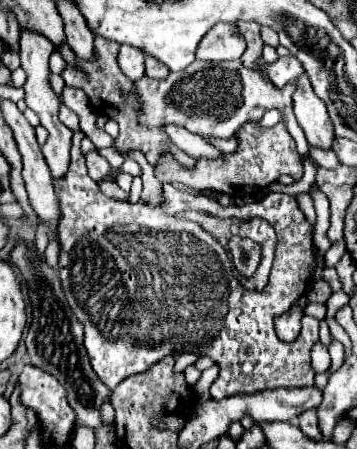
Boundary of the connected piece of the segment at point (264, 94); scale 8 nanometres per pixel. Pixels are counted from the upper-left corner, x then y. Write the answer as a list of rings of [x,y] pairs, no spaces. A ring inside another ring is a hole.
[[[194,61],[184,71],[170,73],[166,79],[150,79],[144,77],[136,81],[136,95],[142,103],[140,123],[146,127],[162,127],[162,125],[178,125],[188,129],[190,133],[202,137],[218,137],[230,139],[238,133],[238,129],[248,121],[260,121],[262,115],[270,109],[280,109],[284,127],[290,131],[294,141],[298,143],[298,153],[308,157],[316,169],[320,166],[310,157],[308,141],[304,131],[300,129],[294,113],[292,113],[292,93],[296,83],[288,83],[284,89],[276,89],[266,77],[260,73],[246,69],[240,61]]]

